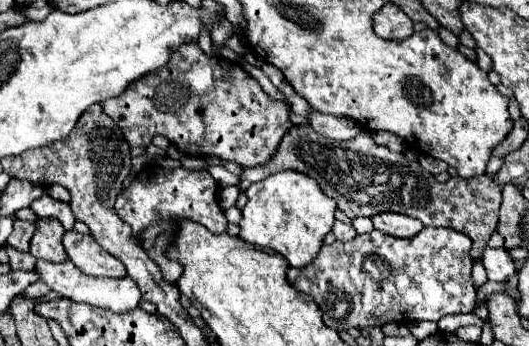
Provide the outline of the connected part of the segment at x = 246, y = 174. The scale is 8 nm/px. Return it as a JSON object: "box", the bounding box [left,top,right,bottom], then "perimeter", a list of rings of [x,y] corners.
{"box":[237,125,503,263],"perimeter":[[[293,125],[283,135],[281,145],[271,161],[267,161],[267,165],[243,169],[237,187],[239,191],[245,191],[251,183],[287,169],[313,177],[323,193],[335,199],[337,207],[349,219],[373,217],[383,211],[393,211],[411,215],[423,225],[451,227],[465,233],[473,241],[473,263],[481,261],[489,237],[497,231],[497,211],[501,205],[503,185],[495,181],[495,175],[483,175],[471,181],[451,177],[447,183],[437,183],[433,175],[423,171],[417,161],[407,161],[403,153],[393,153],[387,147],[377,145],[369,131],[361,131],[349,141],[335,141],[315,133],[311,125]]]}

